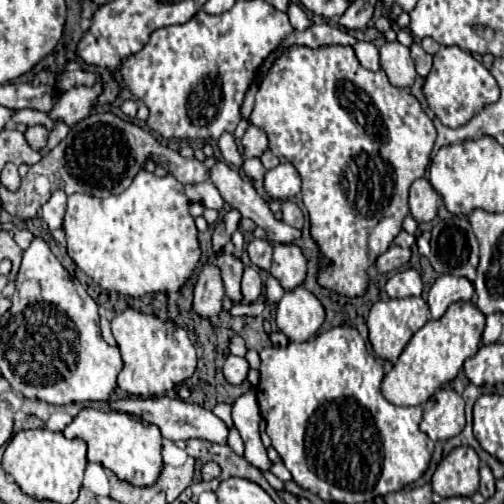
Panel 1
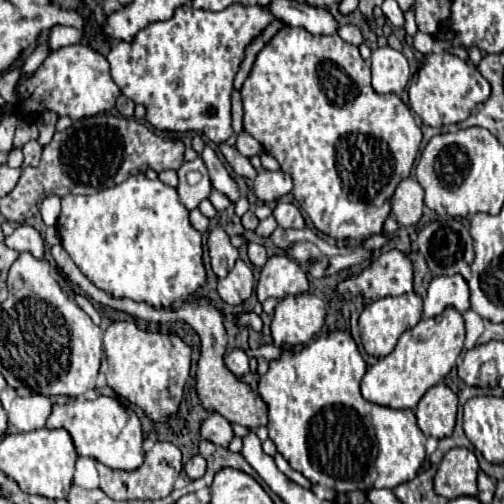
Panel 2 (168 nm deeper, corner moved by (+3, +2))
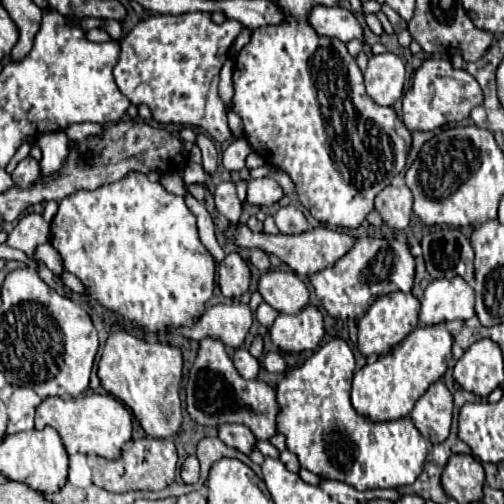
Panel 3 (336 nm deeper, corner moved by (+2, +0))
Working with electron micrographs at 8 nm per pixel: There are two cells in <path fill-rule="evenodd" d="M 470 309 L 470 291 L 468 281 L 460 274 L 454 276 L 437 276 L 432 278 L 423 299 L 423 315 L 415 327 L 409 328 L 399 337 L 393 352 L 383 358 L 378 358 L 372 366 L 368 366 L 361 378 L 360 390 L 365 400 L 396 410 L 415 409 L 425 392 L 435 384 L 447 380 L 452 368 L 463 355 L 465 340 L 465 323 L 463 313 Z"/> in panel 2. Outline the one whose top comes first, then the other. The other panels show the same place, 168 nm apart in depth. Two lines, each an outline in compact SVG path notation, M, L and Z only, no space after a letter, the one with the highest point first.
M460 274L432 278L423 299L424 318L436 318L446 309L455 309L461 315L470 309L468 281Z
M446 309L437 315L436 318L424 318L415 327L409 328L399 337L399 341L393 352L383 358L378 358L372 366L368 366L365 375L361 378L360 390L365 400L396 410L415 409L419 400L423 398L425 392L435 384L447 380L452 368L457 366L457 362L463 355L463 341L465 340L465 323L463 315L455 309Z

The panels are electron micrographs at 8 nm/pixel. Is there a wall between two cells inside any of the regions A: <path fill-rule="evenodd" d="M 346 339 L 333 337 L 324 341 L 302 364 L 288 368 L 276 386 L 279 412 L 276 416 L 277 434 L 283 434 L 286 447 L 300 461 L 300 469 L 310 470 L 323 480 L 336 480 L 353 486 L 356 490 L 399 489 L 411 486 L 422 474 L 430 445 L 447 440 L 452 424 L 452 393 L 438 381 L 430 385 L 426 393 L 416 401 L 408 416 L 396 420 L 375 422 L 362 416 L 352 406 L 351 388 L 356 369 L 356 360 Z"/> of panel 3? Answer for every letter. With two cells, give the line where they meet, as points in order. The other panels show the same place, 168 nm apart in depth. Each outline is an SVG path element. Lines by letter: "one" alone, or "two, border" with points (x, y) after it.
A: two, border (409, 415), (413, 425), (430, 444)

